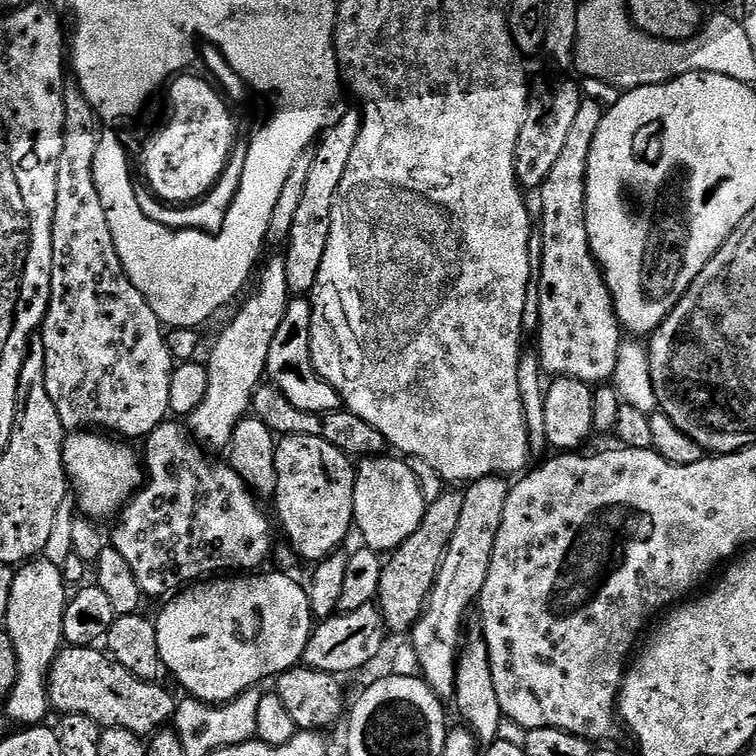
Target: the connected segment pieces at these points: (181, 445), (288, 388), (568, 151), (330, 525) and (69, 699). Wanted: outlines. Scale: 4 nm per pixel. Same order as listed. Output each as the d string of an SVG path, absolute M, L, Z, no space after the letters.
M180 422L160 424L143 441L142 447L148 451L142 456L146 465L146 479L143 487L119 513L115 521L117 524L111 529L111 547L126 558L145 597L167 597L213 574L256 570L264 566L259 564L266 563L272 552L274 520L270 512L268 517L267 510L260 505L263 503L248 484L242 482L231 463L224 461L223 464L220 460L211 460L208 457L211 455L196 443L192 433Z
M308 298L289 299L286 306L286 318L282 318L278 326L278 334L274 334L274 342L270 342L268 355L267 379L276 385L282 394L298 410L306 410L310 414L323 412L339 412L342 408L340 395L314 370L312 351L310 350L310 326L312 325L312 301Z
M581 99L578 115L574 117L574 127L569 131L562 155L551 168L546 182L538 189L538 238L542 242L542 262L538 269L541 294L541 320L538 329L540 366L545 373L553 372L553 377L569 376L570 379L581 380L589 386L600 386L612 380L618 366L618 350L622 339L622 325L616 316L616 307L604 281L604 273L600 270L596 255L592 253L590 234L586 230L586 170L590 146L594 146L594 134L598 134L598 126L602 126L605 111L605 105L599 104L597 100Z
M281 436L276 445L276 503L275 515L278 524L284 527L292 550L300 557L311 562L319 562L331 556L341 547L340 544L354 528L354 486L356 485L356 470L348 453L338 446L326 442L321 436Z
M71 646L61 647L60 653L54 658L54 662L52 663L52 669L50 670L50 674L48 675L48 702L49 705L53 709L57 708L57 713L63 714L65 716L69 716L70 714L82 714L83 716L89 716L90 718L94 718L94 722L98 722L100 724L101 729L105 728L125 728L126 730L130 730L134 734L138 734L139 736L148 738L153 734L163 729L165 725L169 723L176 715L176 706L178 703L177 697L172 697L170 693L167 692L166 689L163 688L163 683L153 682L151 680L139 680L134 674L130 674L130 670L126 670L126 666L122 666L121 664L116 663L115 660L112 659L111 655L107 651L101 650L99 647L93 646L91 648L74 648Z

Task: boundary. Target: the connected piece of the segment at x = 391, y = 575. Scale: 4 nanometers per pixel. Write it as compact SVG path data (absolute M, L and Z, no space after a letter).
M463 491L443 492L438 499L429 503L422 518L422 526L418 526L418 530L414 530L414 534L410 534L410 538L406 538L406 542L402 542L402 546L398 546L384 560L378 604L388 623L389 633L411 633L414 625L420 621L420 615L428 605L432 587L438 578L444 555L450 546L450 538L454 538L454 530L458 530L458 521L462 519L463 502Z

